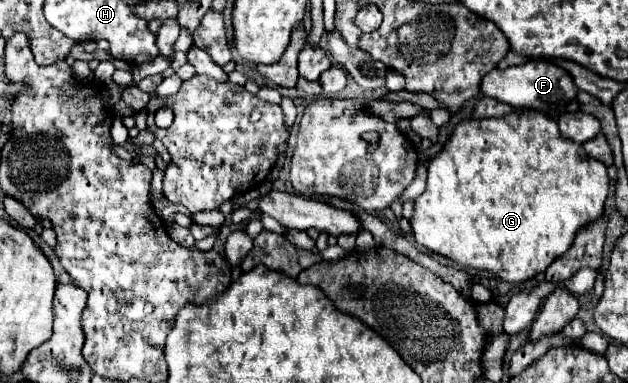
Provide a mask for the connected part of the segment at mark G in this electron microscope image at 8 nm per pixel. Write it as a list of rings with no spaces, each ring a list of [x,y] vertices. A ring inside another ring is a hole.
[[[529,110],[529,112],[515,112],[515,114],[509,114],[509,116],[503,116],[503,118],[467,120],[467,122],[461,122],[459,126],[455,126],[455,130],[453,130],[451,138],[445,142],[441,154],[437,154],[429,162],[427,190],[415,200],[415,214],[411,218],[411,228],[413,228],[417,244],[425,246],[427,250],[431,250],[435,254],[441,254],[443,258],[447,258],[447,260],[451,260],[451,262],[455,262],[463,268],[485,270],[485,272],[491,272],[497,280],[519,284],[519,282],[531,280],[537,274],[545,272],[551,266],[553,260],[557,260],[559,256],[563,256],[571,248],[571,244],[573,244],[573,240],[575,240],[575,236],[581,228],[585,228],[591,222],[597,222],[597,220],[603,218],[603,204],[605,204],[607,192],[609,192],[607,168],[599,160],[589,158],[581,144],[571,142],[567,138],[561,138],[557,122],[543,116],[541,112],[531,112]]]

